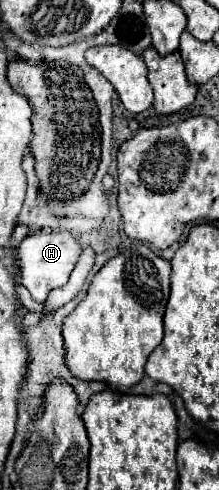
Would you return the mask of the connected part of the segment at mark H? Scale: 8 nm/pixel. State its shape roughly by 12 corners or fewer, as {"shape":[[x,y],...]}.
{"shape":[[67,231],[21,241],[19,283],[35,301],[69,279],[81,245]]}

